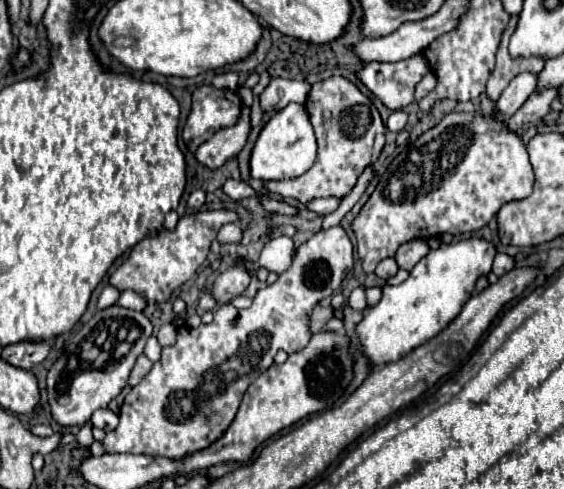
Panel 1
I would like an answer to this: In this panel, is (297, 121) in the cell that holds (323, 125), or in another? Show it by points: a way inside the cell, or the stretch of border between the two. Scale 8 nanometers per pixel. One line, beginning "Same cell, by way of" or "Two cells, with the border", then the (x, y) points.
Two cells, with the border (265, 181), (299, 178), (314, 165), (317, 158), (317, 138), (305, 104)

